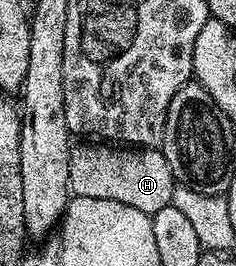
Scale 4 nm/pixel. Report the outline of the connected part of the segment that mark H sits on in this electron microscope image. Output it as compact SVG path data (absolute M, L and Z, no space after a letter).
M80 143L72 151L70 159L69 190L86 199L110 199L114 203L126 203L134 211L146 214L162 211L172 204L172 190L178 182L166 163L163 152L156 147L117 147L112 143Z

